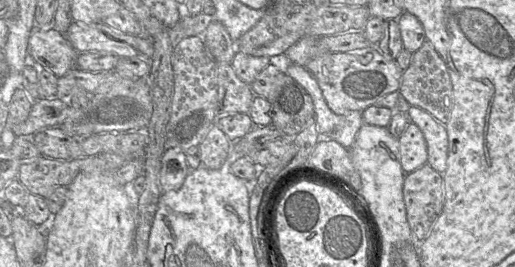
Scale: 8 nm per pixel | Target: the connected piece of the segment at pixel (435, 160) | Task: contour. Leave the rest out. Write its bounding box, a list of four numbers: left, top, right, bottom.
[408,106,448,172]

